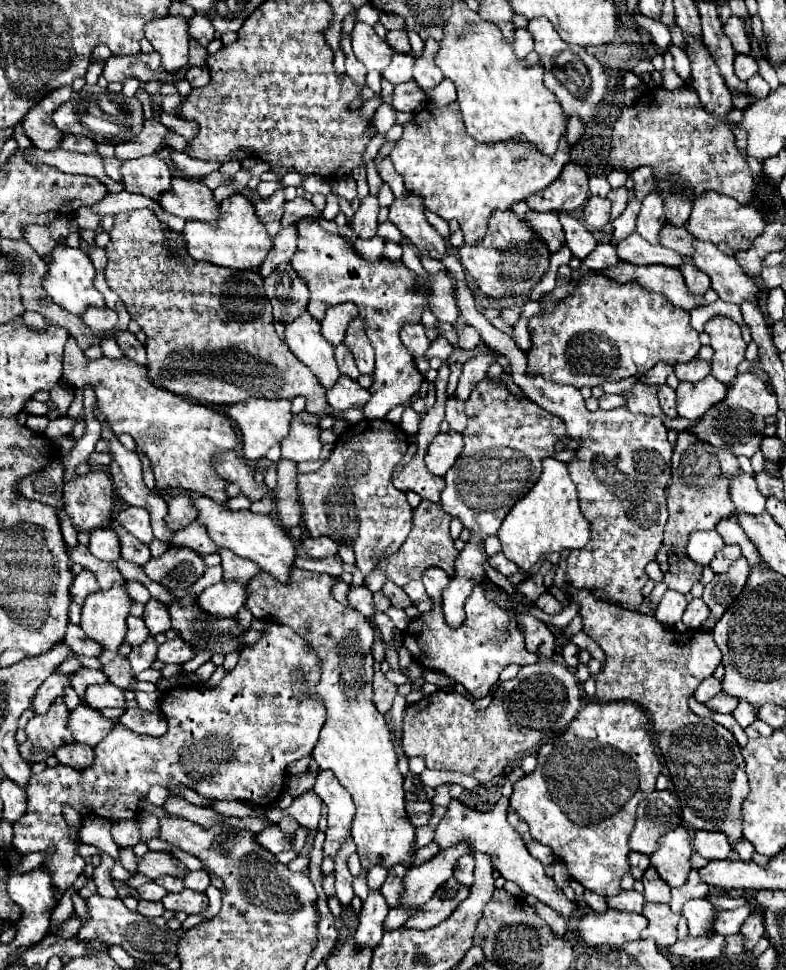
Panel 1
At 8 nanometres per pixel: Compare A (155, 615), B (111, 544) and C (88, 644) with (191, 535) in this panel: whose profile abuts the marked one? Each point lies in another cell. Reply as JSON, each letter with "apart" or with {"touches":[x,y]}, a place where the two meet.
{"A":"apart","B":"apart","C":"apart"}

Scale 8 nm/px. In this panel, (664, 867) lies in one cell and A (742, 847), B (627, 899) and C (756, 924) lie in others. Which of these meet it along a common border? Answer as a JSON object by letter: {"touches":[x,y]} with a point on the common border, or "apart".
{"A":"apart","B":"apart","C":"apart"}

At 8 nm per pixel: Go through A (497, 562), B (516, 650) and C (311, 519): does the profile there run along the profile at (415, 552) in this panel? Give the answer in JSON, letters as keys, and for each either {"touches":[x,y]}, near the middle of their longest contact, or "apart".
{"A":"apart","B":{"touches":[435,567]},"C":{"touches":[402,543]}}

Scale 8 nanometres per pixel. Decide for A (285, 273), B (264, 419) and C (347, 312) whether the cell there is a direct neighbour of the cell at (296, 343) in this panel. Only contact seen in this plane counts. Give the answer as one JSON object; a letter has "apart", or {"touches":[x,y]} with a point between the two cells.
{"A":{"touches":[295,318]},"B":"apart","C":{"touches":[324,337]}}

